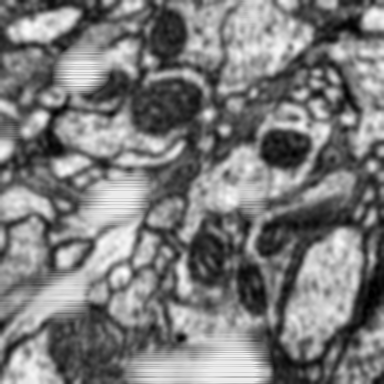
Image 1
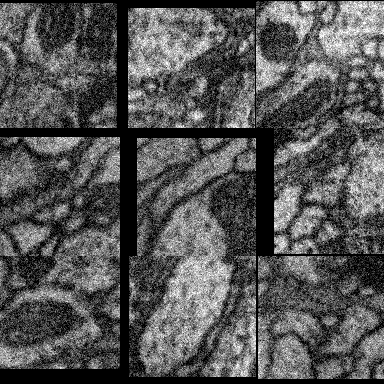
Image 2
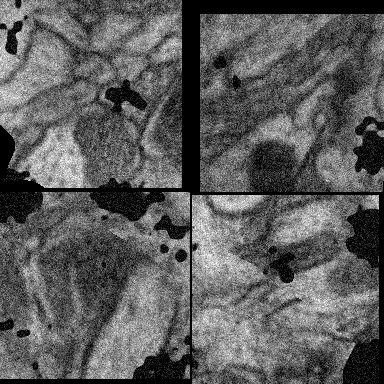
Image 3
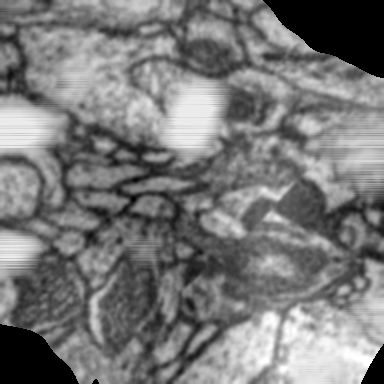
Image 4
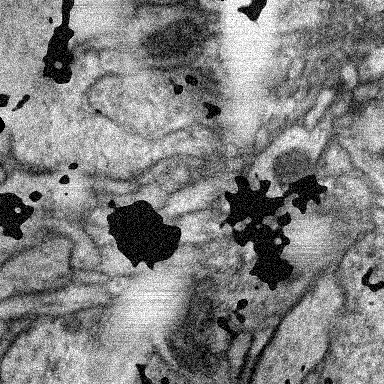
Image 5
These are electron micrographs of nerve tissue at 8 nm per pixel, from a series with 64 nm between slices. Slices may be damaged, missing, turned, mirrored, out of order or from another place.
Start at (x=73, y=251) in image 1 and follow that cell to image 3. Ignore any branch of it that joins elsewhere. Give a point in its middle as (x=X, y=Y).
(x=99, y=68)

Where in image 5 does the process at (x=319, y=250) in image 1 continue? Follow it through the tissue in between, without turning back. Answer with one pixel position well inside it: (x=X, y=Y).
(x=299, y=346)

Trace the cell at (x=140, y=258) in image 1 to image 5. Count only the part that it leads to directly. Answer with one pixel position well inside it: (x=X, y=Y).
(x=195, y=229)

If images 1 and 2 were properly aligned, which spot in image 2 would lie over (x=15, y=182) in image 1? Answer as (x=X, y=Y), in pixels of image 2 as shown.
(x=277, y=290)

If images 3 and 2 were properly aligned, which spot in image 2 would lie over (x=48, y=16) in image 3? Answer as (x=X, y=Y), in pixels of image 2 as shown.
(x=292, y=324)

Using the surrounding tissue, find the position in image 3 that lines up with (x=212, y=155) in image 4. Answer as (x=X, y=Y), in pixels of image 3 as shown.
(x=365, y=320)

